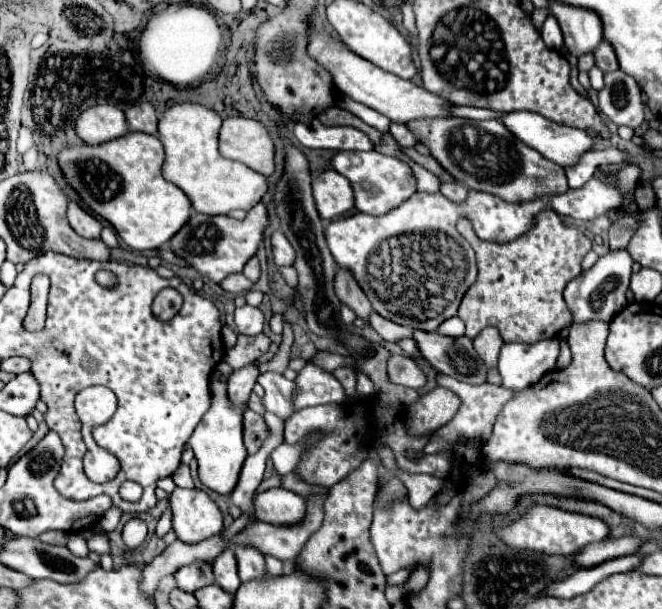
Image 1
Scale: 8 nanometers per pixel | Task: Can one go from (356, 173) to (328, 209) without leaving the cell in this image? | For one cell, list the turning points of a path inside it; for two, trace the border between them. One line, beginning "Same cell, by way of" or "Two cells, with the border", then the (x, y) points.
Two cells, with the border (332, 168), (335, 171), (337, 171), (337, 173), (340, 173), (341, 175), (343, 175), (343, 177), (346, 177), (349, 180), (354, 195), (354, 208)

